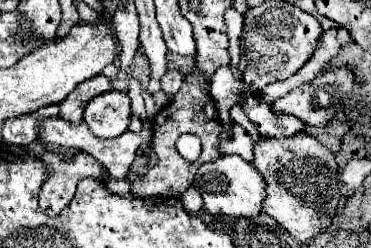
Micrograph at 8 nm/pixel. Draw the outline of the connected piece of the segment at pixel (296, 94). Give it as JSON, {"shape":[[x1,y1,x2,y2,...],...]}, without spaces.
{"shape":[[347,67,329,69,329,71,321,73,321,75,317,75,313,81,293,89,285,97,281,97,275,103,271,103,271,109,277,109,279,113,285,113,285,115,295,115,301,121,305,121,307,125,323,127,331,119,335,119,335,115,339,111,343,111,343,107,347,105,349,99,353,99,353,85,355,85,355,75,353,75,351,69,347,69]]}

